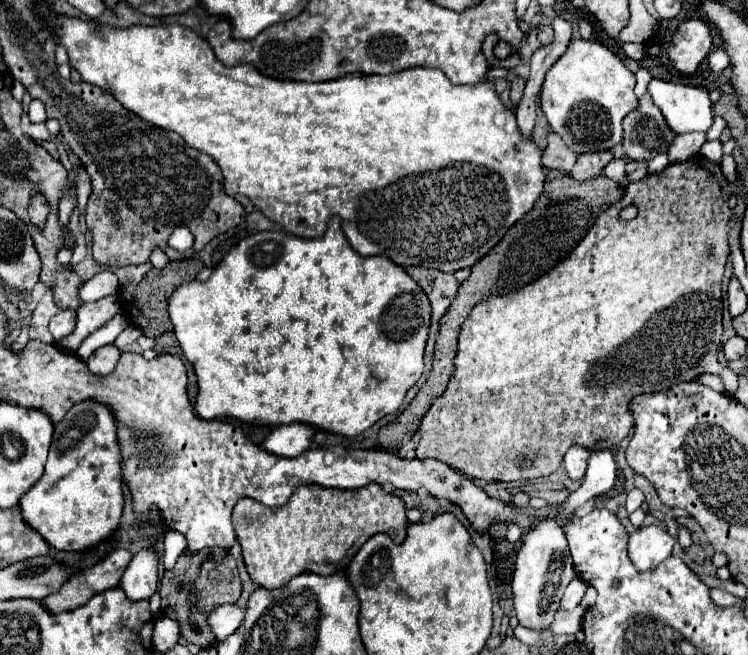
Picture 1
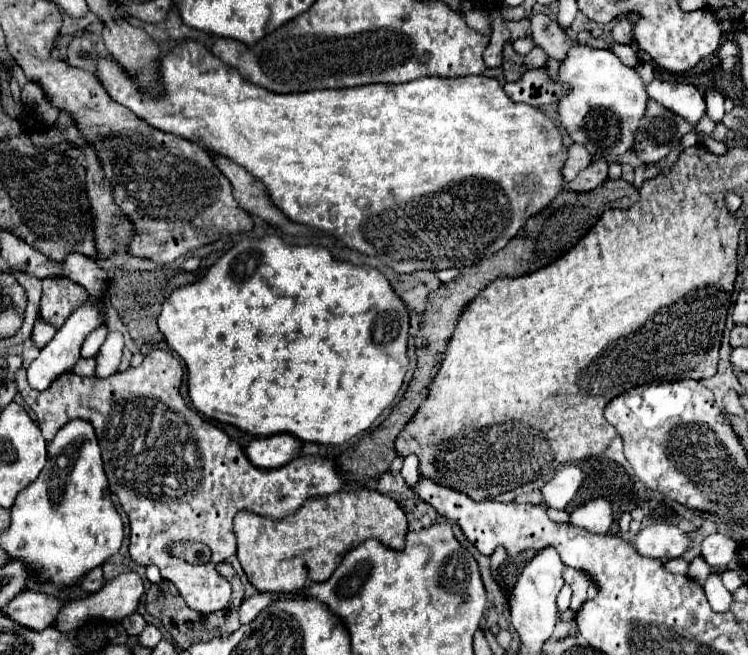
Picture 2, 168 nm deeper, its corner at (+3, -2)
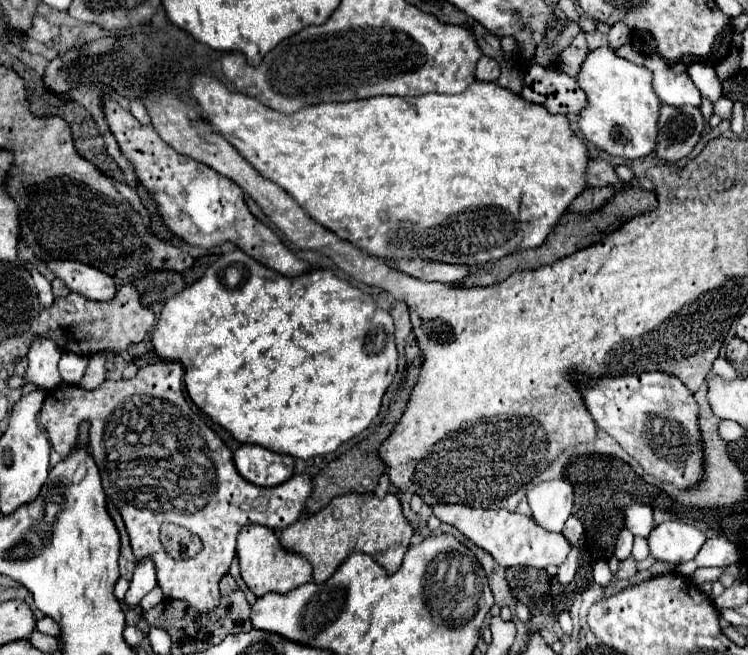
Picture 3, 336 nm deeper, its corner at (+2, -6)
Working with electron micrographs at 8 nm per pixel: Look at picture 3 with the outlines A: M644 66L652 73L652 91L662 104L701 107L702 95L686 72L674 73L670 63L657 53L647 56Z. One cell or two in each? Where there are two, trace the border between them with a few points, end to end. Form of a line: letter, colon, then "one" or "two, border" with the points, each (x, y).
A: one

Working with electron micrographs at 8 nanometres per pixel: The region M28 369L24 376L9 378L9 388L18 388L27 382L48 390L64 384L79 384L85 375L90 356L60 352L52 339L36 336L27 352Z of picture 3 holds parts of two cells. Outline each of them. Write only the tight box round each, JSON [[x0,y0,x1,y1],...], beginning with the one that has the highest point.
[[6,336,64,390],[58,353,90,384]]

